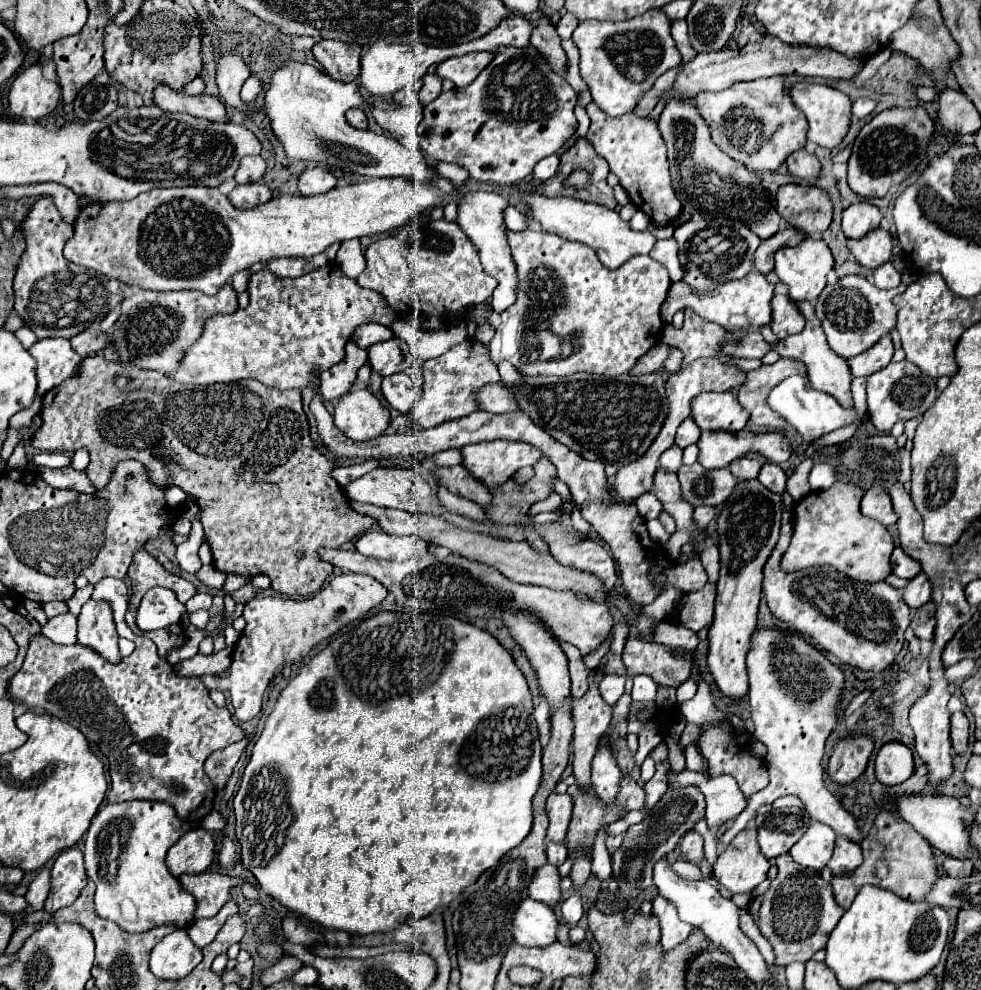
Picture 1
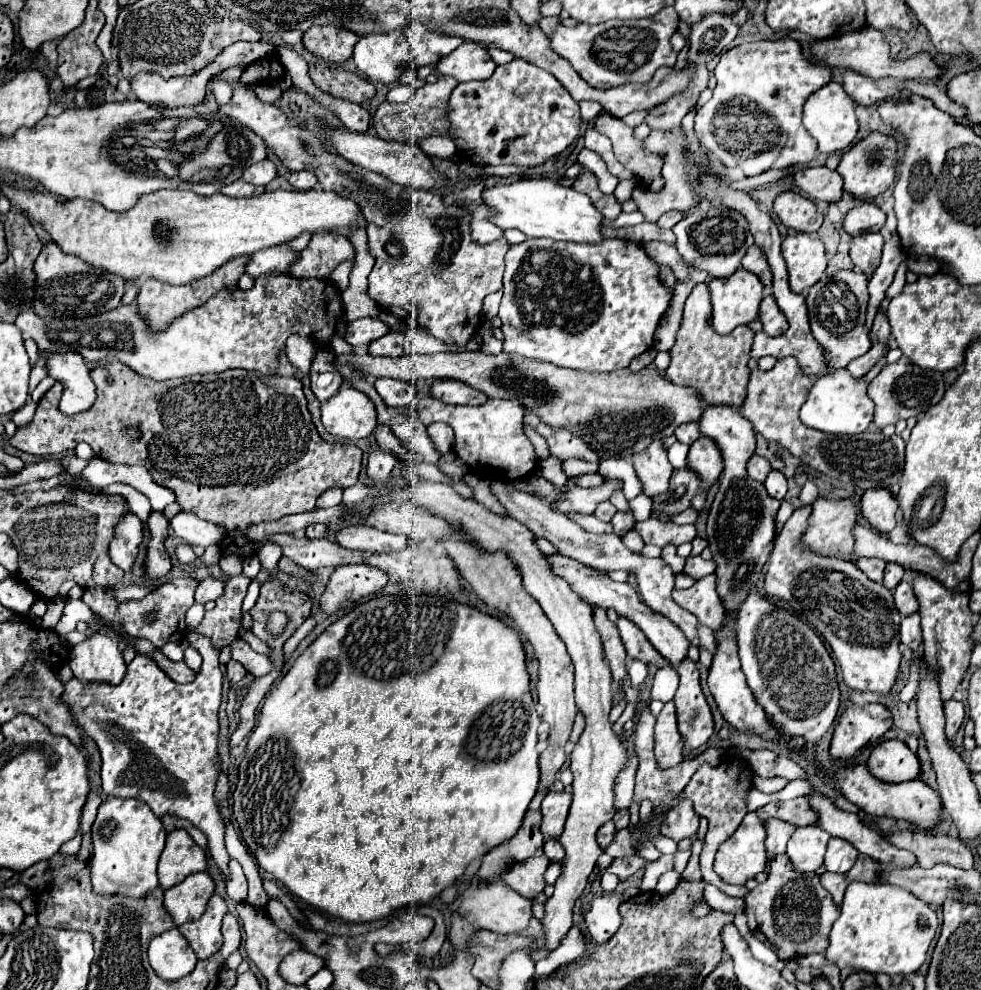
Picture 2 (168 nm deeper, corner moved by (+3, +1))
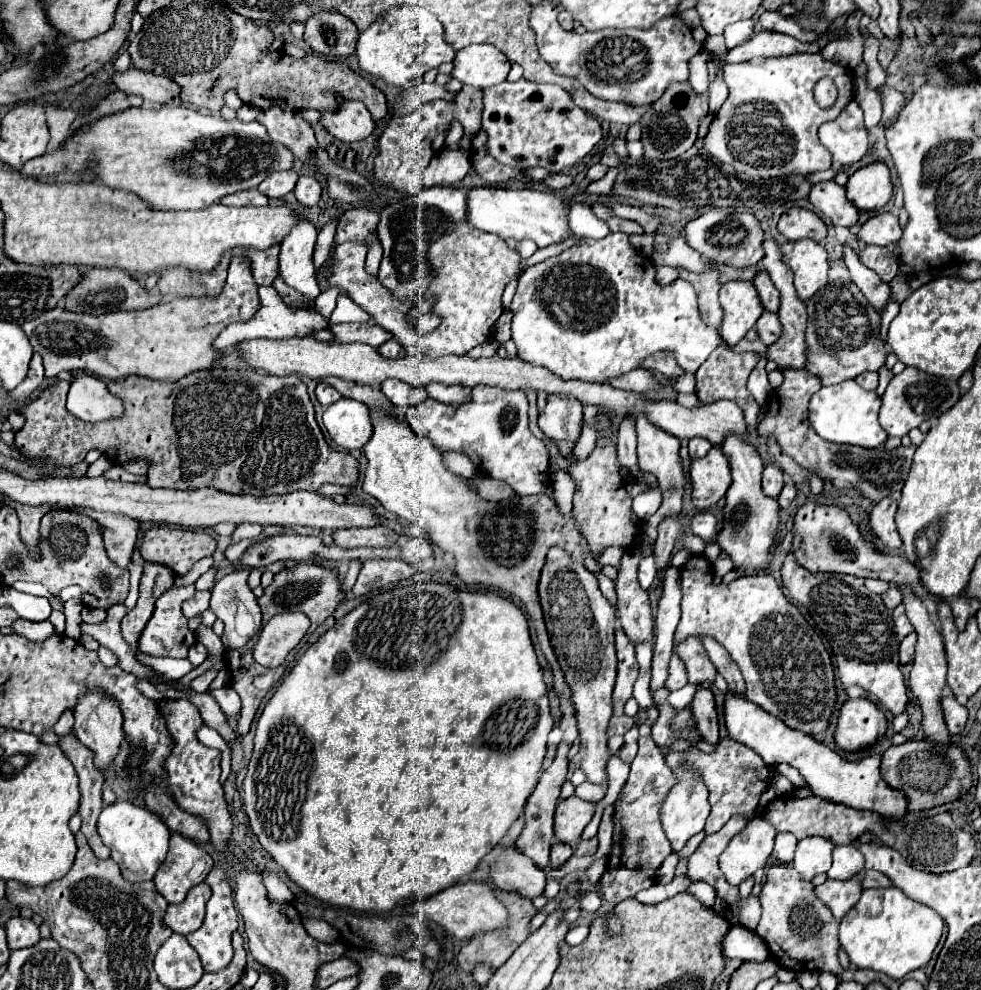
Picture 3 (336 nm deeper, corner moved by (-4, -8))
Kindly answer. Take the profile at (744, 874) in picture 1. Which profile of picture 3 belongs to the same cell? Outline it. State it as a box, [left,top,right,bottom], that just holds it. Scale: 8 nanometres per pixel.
[719,817,777,885]

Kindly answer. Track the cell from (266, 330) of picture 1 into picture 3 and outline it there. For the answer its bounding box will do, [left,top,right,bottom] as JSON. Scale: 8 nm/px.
[23,257,259,383]

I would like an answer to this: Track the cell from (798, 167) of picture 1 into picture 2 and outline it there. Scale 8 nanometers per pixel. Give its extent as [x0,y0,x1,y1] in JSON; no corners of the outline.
[794,166,842,204]

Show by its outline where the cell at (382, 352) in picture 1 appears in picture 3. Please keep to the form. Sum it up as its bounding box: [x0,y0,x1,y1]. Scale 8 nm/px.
[379,339,407,359]

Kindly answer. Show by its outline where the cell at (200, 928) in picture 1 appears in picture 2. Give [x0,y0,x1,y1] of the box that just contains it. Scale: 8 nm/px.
[178,894,228,960]

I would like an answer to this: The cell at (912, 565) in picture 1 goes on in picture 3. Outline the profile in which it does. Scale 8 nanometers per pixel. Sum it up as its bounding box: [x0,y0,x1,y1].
[881,587,903,609]

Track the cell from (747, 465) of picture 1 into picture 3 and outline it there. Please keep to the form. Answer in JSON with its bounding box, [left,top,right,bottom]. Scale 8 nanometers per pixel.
[763,465,785,497]

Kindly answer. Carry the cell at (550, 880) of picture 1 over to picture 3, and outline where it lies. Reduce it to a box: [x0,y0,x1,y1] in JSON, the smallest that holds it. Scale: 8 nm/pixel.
[491,845,547,899]

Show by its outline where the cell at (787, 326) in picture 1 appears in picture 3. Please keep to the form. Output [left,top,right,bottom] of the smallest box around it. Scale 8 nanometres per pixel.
[755,311,781,345]

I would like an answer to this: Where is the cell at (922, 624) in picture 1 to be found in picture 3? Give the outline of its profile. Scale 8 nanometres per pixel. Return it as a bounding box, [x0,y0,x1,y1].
[901,633,917,663]

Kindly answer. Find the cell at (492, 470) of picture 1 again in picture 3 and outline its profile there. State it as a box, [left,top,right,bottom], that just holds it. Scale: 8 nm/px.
[407,387,553,495]

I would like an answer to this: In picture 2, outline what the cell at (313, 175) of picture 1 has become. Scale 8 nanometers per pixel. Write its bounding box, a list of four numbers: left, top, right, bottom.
[290,172,318,190]

